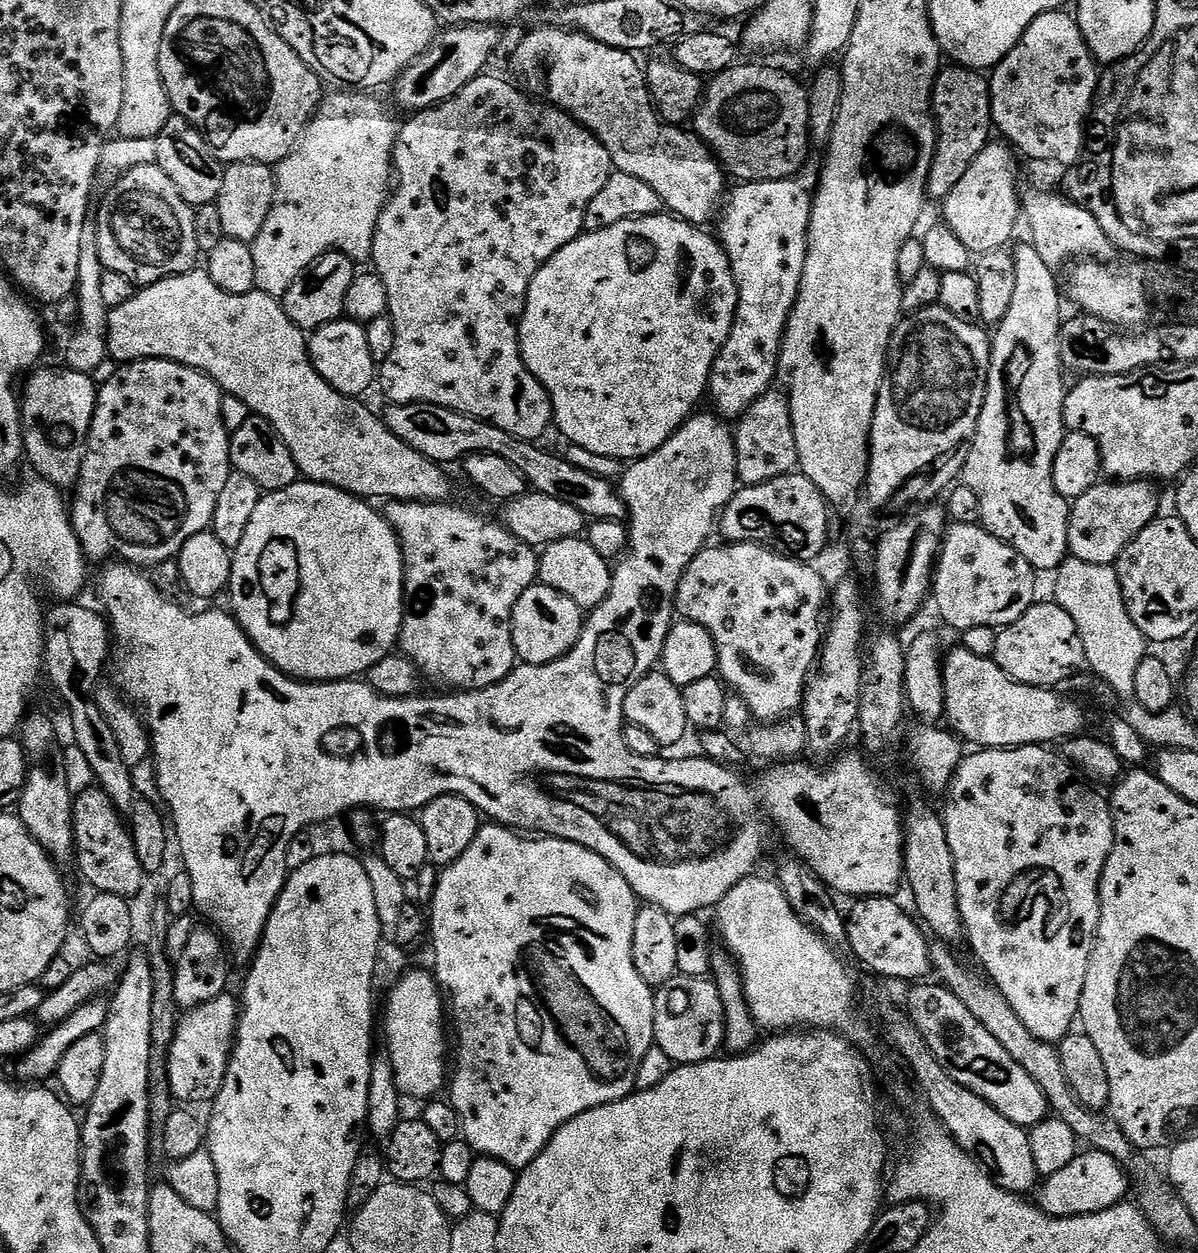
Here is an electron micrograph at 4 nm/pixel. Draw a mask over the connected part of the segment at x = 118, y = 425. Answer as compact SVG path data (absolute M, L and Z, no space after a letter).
M134 360L130 364L117 367L117 369L117 372L114 373L113 376L105 382L105 384L101 383L99 385L96 394L96 409L94 410L94 418L92 419L90 434L88 435L88 449L84 455L80 477L76 479L76 483L74 485L76 501L71 501L70 504L72 528L74 531L76 531L76 537L78 538L80 548L83 550L85 557L92 559L93 556L93 558L96 560L104 560L103 562L108 562L115 558L117 561L133 565L137 569L151 570L162 562L166 562L167 560L179 557L182 546L186 543L187 540L194 538L194 534L209 531L212 519L214 518L214 506L218 506L218 498L222 494L222 489L226 487L226 478L230 478L230 474L234 471L232 463L230 462L230 434L222 422L222 398L224 397L225 393L220 391L220 387L218 387L218 385L215 384L215 382L209 376L207 376L205 372L199 372L190 366L182 366L178 362L170 362L169 360Z

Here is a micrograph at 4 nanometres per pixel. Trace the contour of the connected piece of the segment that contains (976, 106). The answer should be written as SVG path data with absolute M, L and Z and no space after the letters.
M959 66L941 67L932 87L932 114L936 121L936 153L928 175L927 195L942 202L958 186L962 174L970 170L970 162L990 143L992 122L992 90L979 71Z

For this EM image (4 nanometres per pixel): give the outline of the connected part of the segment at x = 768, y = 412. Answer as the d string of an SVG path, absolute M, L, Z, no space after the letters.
M769 390L759 396L739 417L737 424L740 425L735 425L736 475L741 485L761 484L787 476L797 467L792 411L787 395L776 391Z

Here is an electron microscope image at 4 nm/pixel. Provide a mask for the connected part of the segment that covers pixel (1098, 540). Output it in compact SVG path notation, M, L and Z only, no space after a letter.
M1129 480L1127 482L1098 482L1090 490L1086 490L1086 494L1082 494L1077 500L1071 505L1068 514L1068 551L1073 556L1077 556L1082 562L1094 562L1095 564L1111 564L1115 565L1116 559L1122 554L1122 550L1126 550L1126 546L1136 535L1141 532L1142 529L1146 527L1147 524L1151 524L1153 520L1157 519L1158 511L1156 512L1156 507L1159 506L1160 500L1156 497L1156 492L1152 488L1151 483L1145 482L1143 480Z

